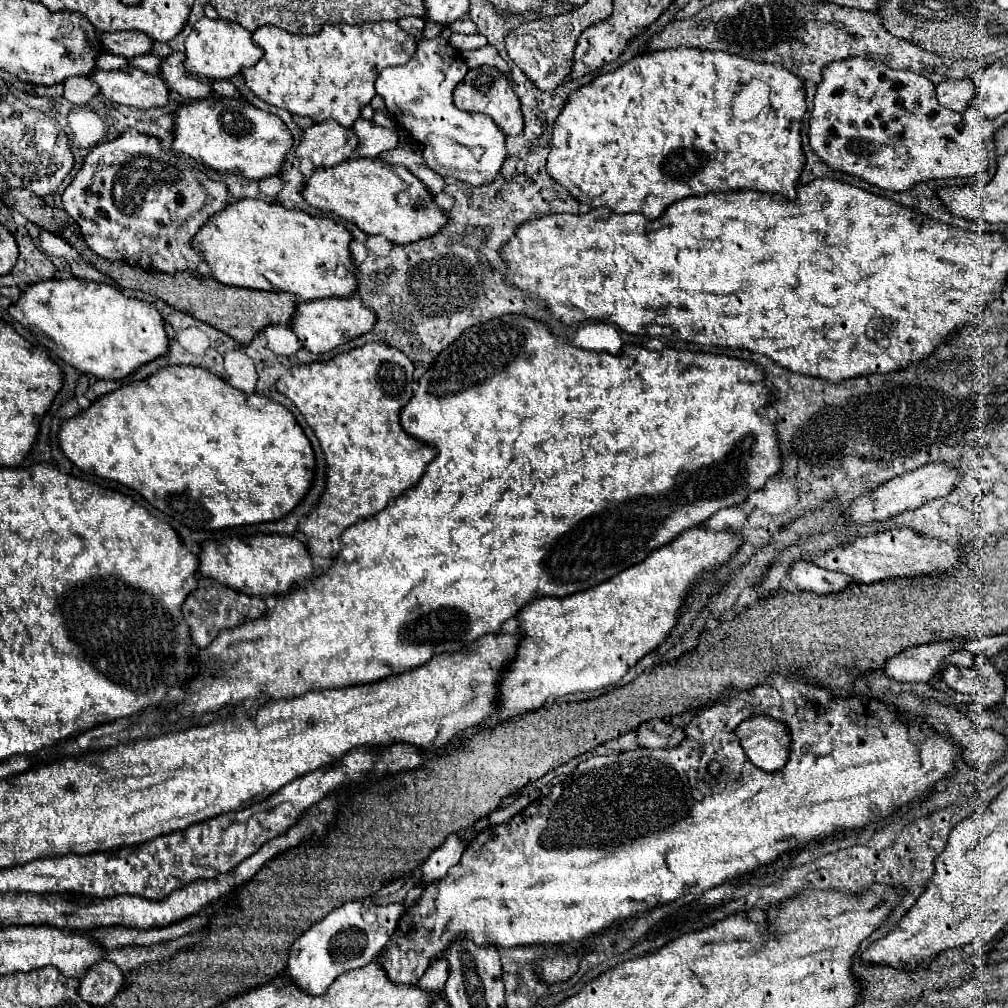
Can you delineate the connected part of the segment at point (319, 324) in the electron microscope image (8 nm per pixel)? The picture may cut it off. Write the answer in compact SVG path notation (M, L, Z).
M356 294L350 298L322 298L322 300L302 302L292 316L290 328L306 344L306 350L322 354L334 350L340 344L350 342L352 338L370 332L374 324L376 324L376 312L368 310L368 306L364 306L364 302Z

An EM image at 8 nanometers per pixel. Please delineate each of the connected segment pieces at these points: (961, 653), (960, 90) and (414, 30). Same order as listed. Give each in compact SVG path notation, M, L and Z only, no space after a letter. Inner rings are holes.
M958 650L958 652L950 654L950 658L944 658L944 662L942 662L942 666L940 666L940 672L938 672L936 676L942 676L942 672L944 672L948 666L972 668L974 666L974 654L970 654L968 650Z
M970 78L944 80L944 82L936 84L936 96L944 108L962 114L974 96L974 84Z
M406 16L406 18L400 18L398 24L400 24L402 30L406 30L412 36L416 36L418 40L422 38L422 30L424 30L424 20L422 18L410 18L410 16Z

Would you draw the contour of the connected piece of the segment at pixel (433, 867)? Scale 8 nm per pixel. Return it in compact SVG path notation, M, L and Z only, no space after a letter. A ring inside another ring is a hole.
M450 836L422 864L422 868L420 868L420 872L422 873L420 884L426 886L428 882L434 882L434 880L444 878L444 874L448 872L448 868L452 868L454 864L458 864L458 860L460 860L463 852L464 846L462 846L462 840L458 836Z

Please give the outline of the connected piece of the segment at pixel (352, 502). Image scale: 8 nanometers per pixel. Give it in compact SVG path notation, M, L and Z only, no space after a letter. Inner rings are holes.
M376 342L354 348L348 354L338 354L328 362L296 366L276 382L278 392L288 396L302 412L306 422L314 428L328 462L326 492L320 504L316 506L316 512L300 522L300 532L306 534L308 538L306 546L312 556L332 560L340 552L338 548L340 534L348 526L356 524L356 520L366 520L378 514L390 500L398 498L404 490L414 486L424 474L426 464L436 458L434 446L428 446L408 436L400 426L400 410L404 408L404 404L408 404L414 392L412 374L414 374L412 360L404 352Z

